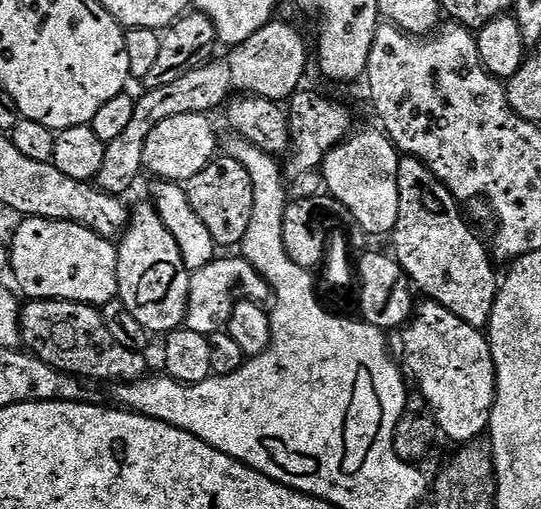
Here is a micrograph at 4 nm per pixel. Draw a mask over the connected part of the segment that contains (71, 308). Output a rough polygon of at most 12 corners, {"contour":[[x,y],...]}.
{"contour":[[27,300],[30,356],[87,382],[129,383],[143,354],[79,301]]}

